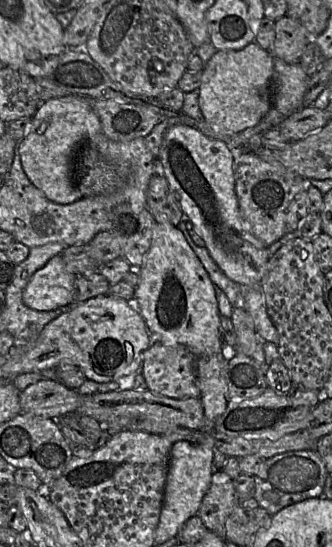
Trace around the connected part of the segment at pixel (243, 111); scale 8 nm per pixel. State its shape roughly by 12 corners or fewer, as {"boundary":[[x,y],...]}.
{"boundary":[[256,41],[205,64],[203,119],[233,136],[270,109],[274,56]]}

